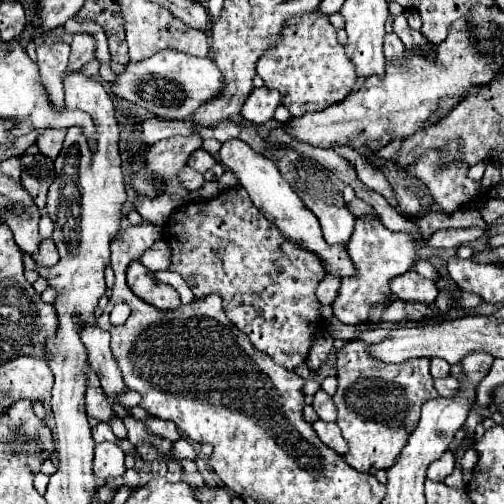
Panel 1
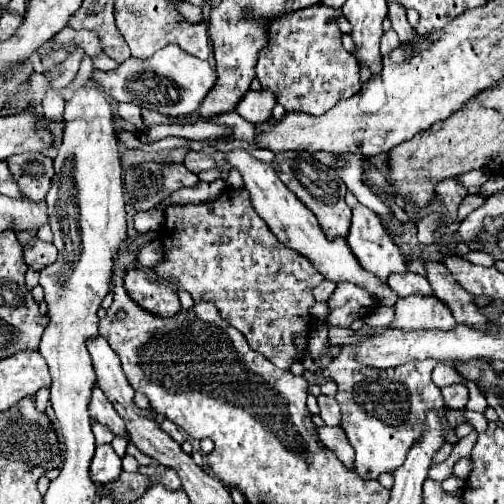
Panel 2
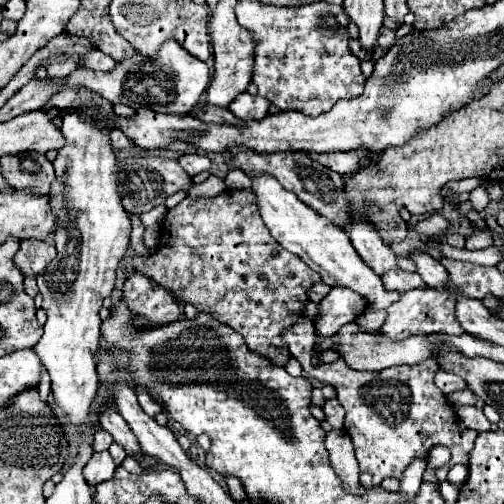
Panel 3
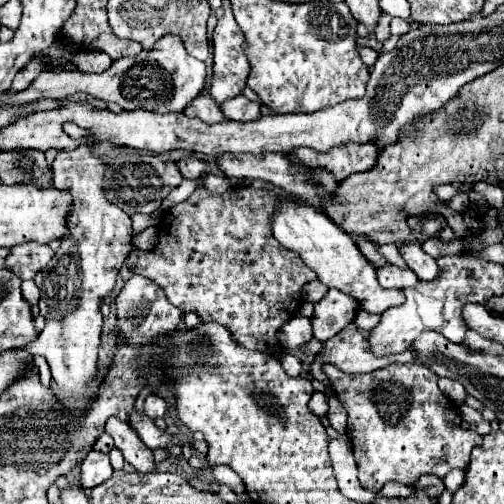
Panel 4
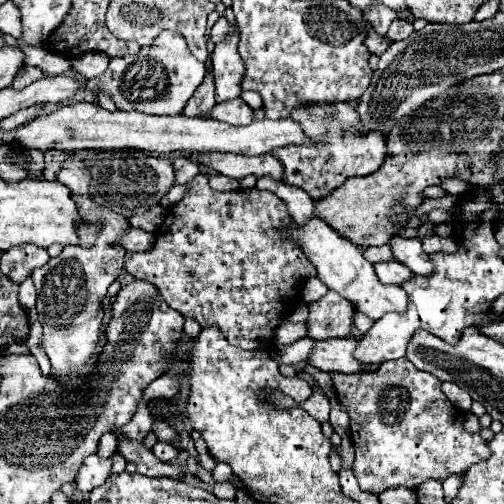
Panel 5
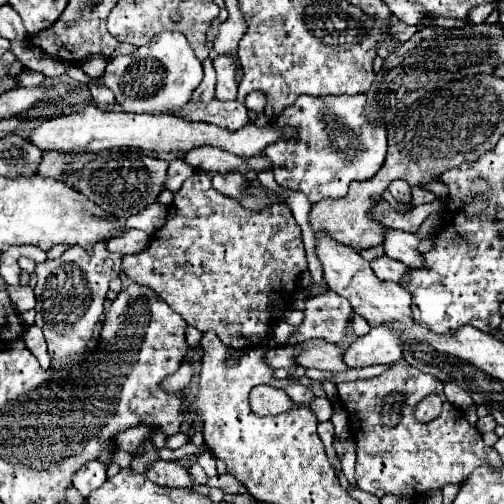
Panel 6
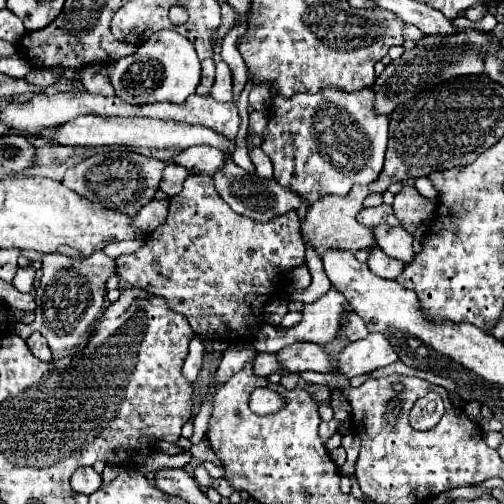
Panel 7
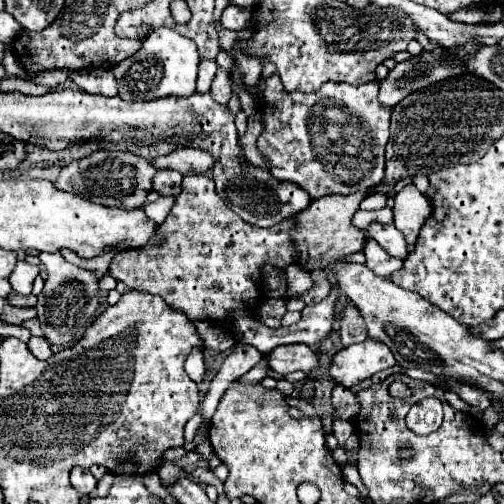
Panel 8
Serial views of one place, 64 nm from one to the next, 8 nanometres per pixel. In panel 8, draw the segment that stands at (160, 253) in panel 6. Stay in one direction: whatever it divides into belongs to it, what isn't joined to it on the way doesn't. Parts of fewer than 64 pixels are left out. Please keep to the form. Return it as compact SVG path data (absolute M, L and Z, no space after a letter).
M204 174L184 176L180 196L176 198L164 224L158 226L156 236L160 236L160 240L146 244L138 250L118 252L110 262L108 274L124 282L130 290L162 296L170 304L170 308L184 312L190 320L202 320L212 326L228 328L232 324L230 312L246 310L254 314L254 310L258 310L256 296L264 292L264 284L262 284L264 264L272 264L274 268L284 270L288 264L298 260L296 244L292 240L294 226L296 226L294 216L278 222L272 228L258 228L254 224L248 224L220 200L220 196L214 190L214 180L210 176Z

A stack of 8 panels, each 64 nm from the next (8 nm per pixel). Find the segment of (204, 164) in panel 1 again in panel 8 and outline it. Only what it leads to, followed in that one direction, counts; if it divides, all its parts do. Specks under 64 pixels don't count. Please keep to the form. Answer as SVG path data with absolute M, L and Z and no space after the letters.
M158 170L154 180L154 190L162 196L178 196L182 188L182 174L178 170Z

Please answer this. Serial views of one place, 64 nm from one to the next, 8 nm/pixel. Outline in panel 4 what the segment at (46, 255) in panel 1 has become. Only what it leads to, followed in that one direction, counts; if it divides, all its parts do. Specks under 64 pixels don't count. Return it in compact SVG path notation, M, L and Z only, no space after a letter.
M26 242L18 244L8 254L8 268L20 276L20 280L34 278L54 256L54 250L48 244Z

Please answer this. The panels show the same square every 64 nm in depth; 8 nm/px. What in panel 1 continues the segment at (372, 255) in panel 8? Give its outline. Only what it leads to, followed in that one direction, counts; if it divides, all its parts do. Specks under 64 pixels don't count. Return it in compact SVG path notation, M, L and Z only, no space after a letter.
M416 270L406 272L404 276L396 276L396 280L392 280L392 292L396 292L400 300L412 300L426 306L434 304L438 296L436 282L420 276Z

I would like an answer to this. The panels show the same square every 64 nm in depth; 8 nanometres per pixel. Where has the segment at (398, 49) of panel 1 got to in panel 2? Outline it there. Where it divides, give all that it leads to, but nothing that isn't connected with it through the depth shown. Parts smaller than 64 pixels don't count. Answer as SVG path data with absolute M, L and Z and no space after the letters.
M388 30L388 32L384 32L384 36L382 36L382 46L380 46L380 52L382 52L382 56L388 56L392 50L396 50L400 46L400 42L398 42L398 36L396 36L396 32L394 30Z

